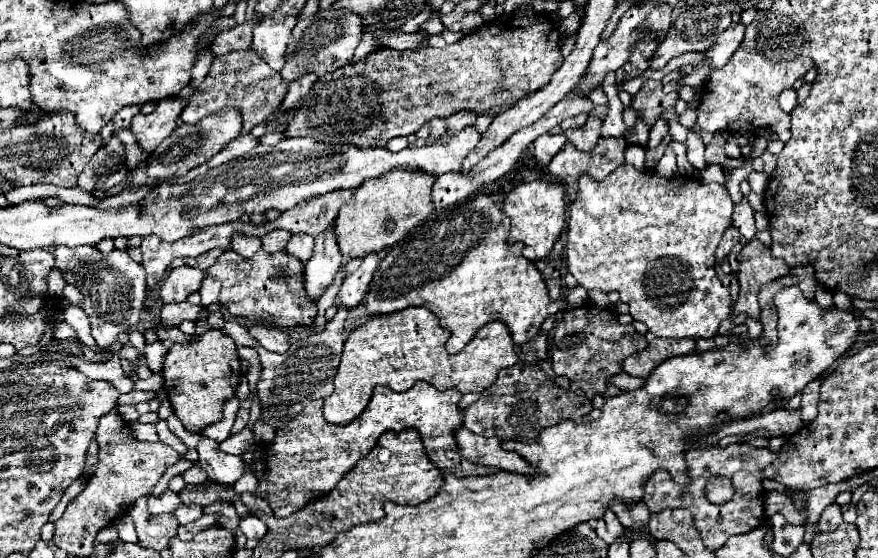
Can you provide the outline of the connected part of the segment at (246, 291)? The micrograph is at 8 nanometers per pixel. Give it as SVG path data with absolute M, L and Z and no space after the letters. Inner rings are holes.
M227 249L213 263L205 275L221 281L221 293L217 303L227 307L227 311L235 317L247 319L269 319L279 327L297 327L297 325L313 325L317 317L317 305L307 299L307 291L303 291L303 263L289 255L287 251L267 253L257 251L251 259L243 259L235 251Z

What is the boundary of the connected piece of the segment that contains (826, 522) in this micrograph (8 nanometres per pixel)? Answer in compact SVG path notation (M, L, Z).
M833 503L833 505L829 505L829 507L823 511L823 515L821 515L821 519L819 519L819 529L821 529L821 531L831 531L831 529L835 529L835 527L841 525L841 523L843 523L841 507L839 507L837 503Z

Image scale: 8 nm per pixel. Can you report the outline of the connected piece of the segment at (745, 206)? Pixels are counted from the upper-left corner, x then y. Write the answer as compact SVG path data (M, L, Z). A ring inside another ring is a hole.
M743 197L739 203L735 203L735 211L733 211L733 225L739 229L741 233L741 243L747 243L749 239L755 237L757 229L755 229L755 219L753 219L753 209L747 201L747 197Z

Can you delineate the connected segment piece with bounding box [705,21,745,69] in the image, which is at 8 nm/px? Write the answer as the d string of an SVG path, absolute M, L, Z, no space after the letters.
M741 21L731 23L731 27L727 31L723 31L717 37L717 43L713 45L713 49L709 49L705 55L709 57L709 67L719 69L723 67L723 63L727 63L727 59L737 51L737 47L741 45L745 35L745 25Z

